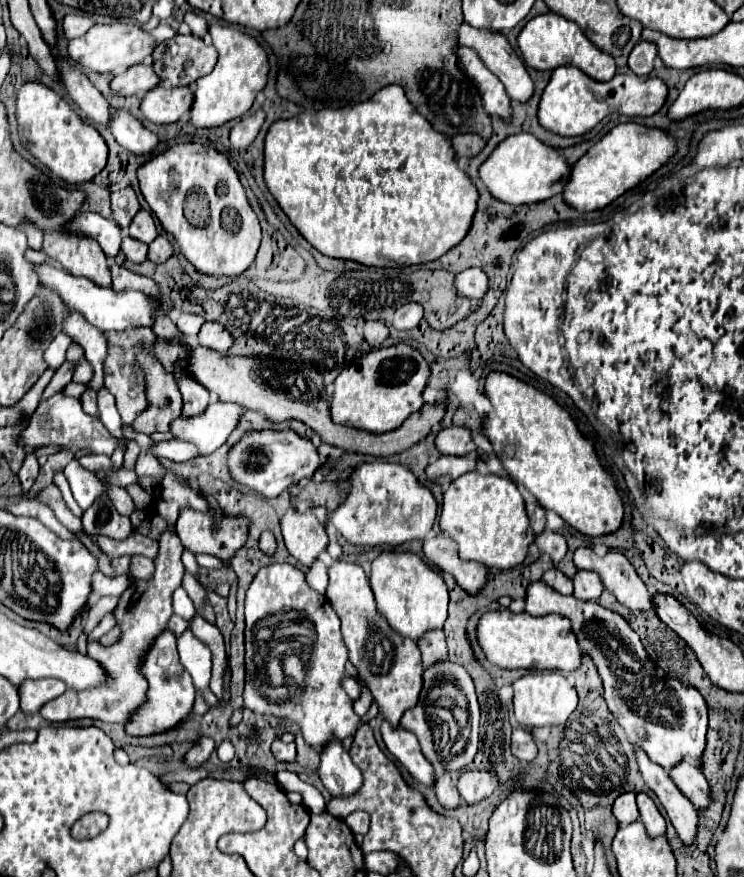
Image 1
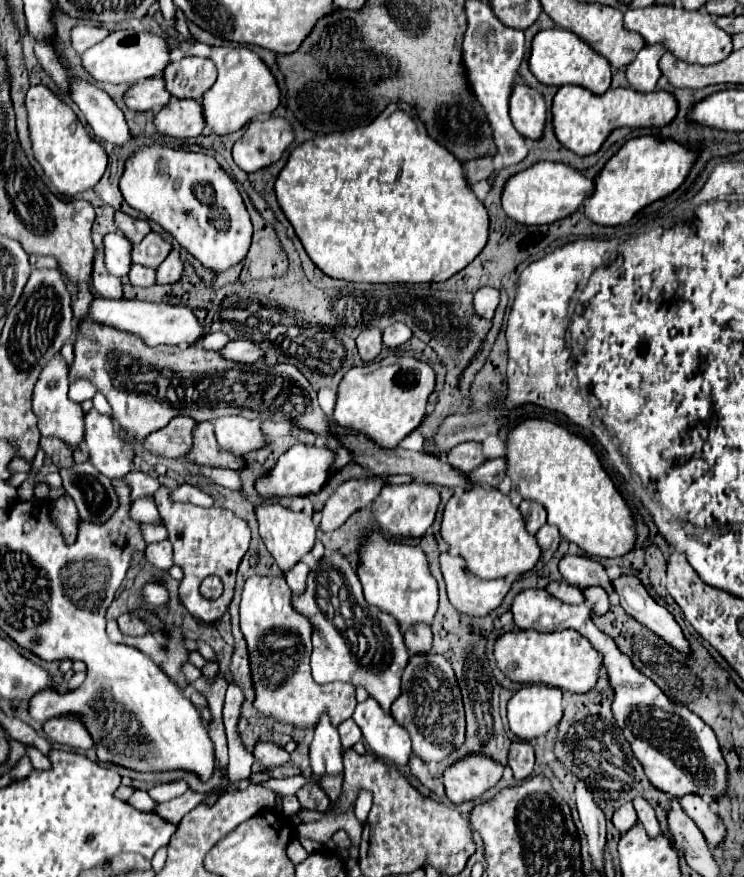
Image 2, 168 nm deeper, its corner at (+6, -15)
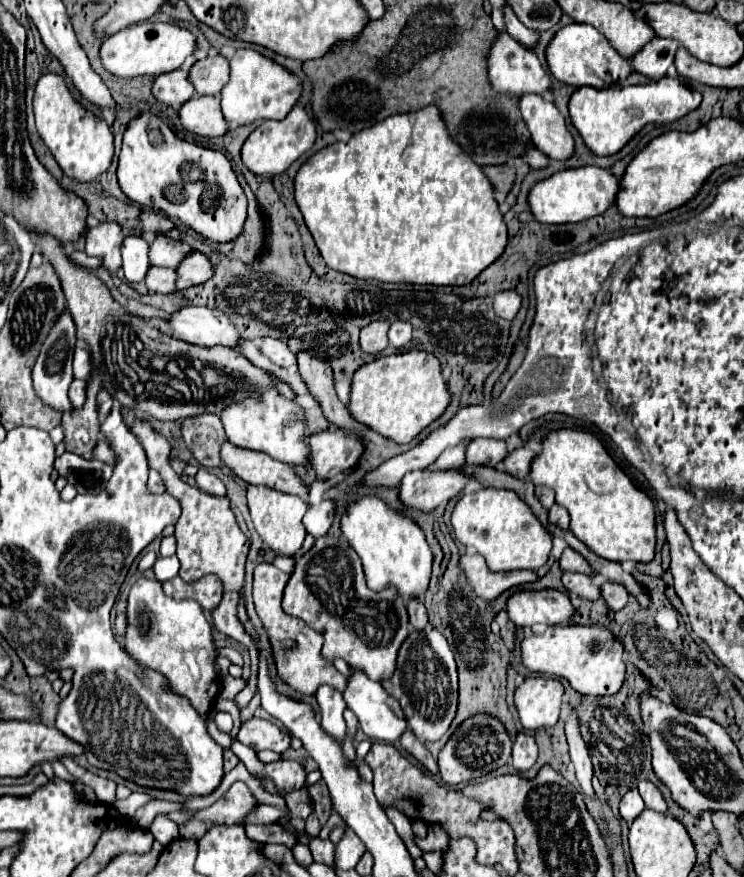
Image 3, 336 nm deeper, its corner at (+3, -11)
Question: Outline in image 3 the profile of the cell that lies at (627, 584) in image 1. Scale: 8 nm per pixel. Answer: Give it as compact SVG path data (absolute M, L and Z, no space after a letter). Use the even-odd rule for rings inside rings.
M564 548L562 558L560 558L560 568L564 572L582 572L582 574L592 574L590 564L572 548Z

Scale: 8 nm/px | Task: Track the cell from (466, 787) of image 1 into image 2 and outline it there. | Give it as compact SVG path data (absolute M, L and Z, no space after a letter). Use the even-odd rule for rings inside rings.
M469 756L445 770L443 784L447 798L457 806L477 800L501 780L501 774L503 766L493 764L487 756Z

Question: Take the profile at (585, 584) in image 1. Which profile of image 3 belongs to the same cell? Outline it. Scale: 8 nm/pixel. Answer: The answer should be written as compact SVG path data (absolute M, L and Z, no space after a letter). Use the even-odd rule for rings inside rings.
M604 582L602 584L602 598L610 606L610 610L622 610L628 604L628 590L622 584L616 582Z

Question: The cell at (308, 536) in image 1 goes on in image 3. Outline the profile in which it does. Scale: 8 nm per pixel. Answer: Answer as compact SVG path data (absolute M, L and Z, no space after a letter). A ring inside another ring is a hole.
M248 486L248 506L256 532L272 550L276 550L282 556L292 556L302 546L306 536L302 516L308 510L308 504L302 498L272 490L268 486Z

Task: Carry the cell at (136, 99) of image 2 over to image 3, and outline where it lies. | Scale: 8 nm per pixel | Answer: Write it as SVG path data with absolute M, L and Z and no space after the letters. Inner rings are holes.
M188 66L182 70L174 70L174 72L166 72L160 74L154 80L154 88L152 94L166 102L172 108L182 106L186 100L190 100L192 94L196 94L196 90L192 88L192 82L188 80Z

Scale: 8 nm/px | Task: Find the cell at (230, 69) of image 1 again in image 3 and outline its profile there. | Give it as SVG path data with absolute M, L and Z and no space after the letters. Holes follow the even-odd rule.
M240 48L230 60L230 82L222 90L222 112L230 128L256 120L284 120L302 94L302 80L256 50Z

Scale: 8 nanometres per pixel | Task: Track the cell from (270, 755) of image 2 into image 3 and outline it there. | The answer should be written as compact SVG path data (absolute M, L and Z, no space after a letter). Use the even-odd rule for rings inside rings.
M260 718L242 722L238 740L252 750L274 750L278 754L284 754L290 748L290 734L286 730L280 730L276 724Z

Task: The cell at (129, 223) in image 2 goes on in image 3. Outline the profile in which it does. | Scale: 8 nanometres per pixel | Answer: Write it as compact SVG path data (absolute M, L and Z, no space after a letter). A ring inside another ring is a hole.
M142 212L140 222L142 222L142 232L144 232L142 236L148 242L154 240L154 232L170 232L174 228L174 222L168 216L154 214L154 212Z

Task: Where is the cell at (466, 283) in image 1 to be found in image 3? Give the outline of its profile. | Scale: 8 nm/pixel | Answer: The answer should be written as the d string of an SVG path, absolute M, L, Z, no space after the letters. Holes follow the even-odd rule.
M506 290L506 292L498 292L494 296L494 310L500 318L506 318L506 320L514 320L514 316L518 314L520 310L520 304L522 304L522 298L518 292L514 290Z

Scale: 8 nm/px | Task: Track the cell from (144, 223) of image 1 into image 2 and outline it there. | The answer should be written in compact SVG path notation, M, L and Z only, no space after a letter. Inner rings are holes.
M149 232L139 244L133 246L133 252L131 252L131 260L135 264L141 264L141 266L147 266L147 268L157 268L165 256L171 252L171 244L165 242L159 234L155 232Z

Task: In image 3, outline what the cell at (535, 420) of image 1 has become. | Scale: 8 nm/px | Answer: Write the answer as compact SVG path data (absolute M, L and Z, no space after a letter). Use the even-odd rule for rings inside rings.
M554 430L546 436L544 450L534 458L530 480L540 486L550 486L556 492L556 502L564 506L570 512L570 530L578 540L582 540L592 552L596 552L602 558L608 558L612 562L650 562L656 552L656 514L652 500L638 490L630 478L624 474L624 470L612 460L612 456L606 452L602 442L582 430Z

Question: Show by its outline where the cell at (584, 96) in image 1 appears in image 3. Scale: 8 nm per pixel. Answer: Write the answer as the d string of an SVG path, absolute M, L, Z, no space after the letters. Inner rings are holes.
M664 76L650 84L626 86L626 88L578 88L570 98L570 118L572 124L582 134L586 146L598 156L618 154L646 124L664 124L674 122L694 108L698 108L702 96L696 90L690 90L678 78Z

